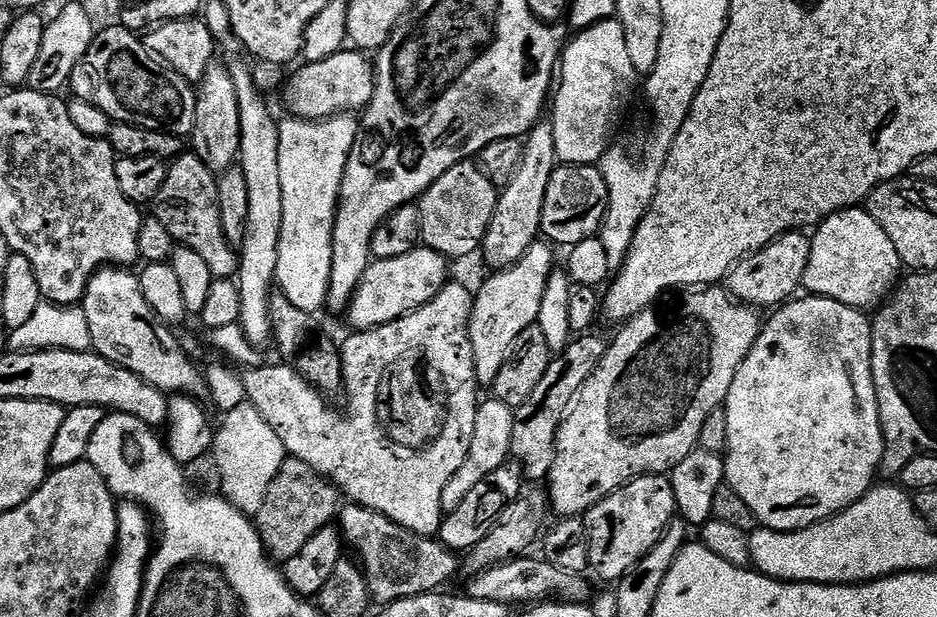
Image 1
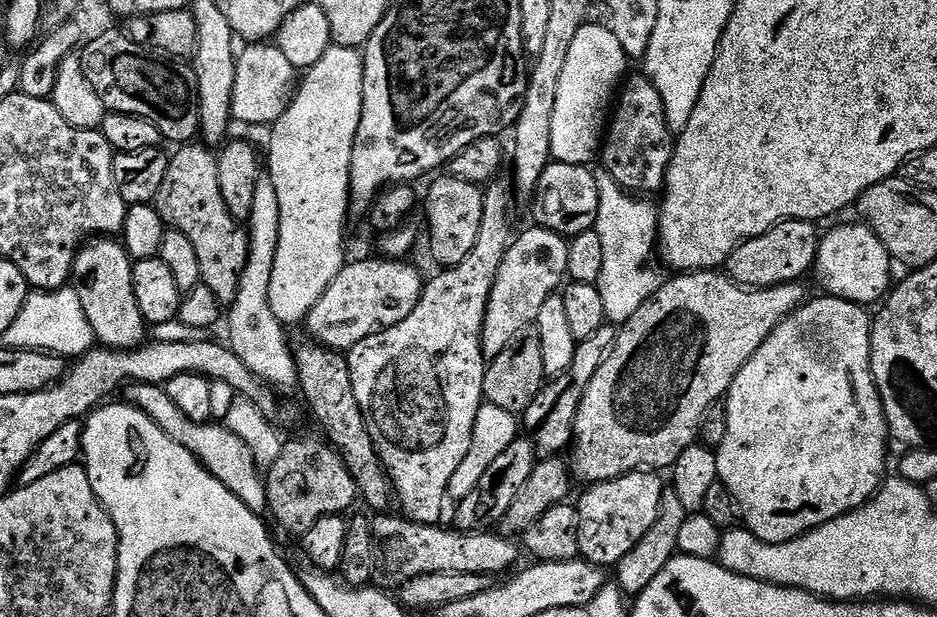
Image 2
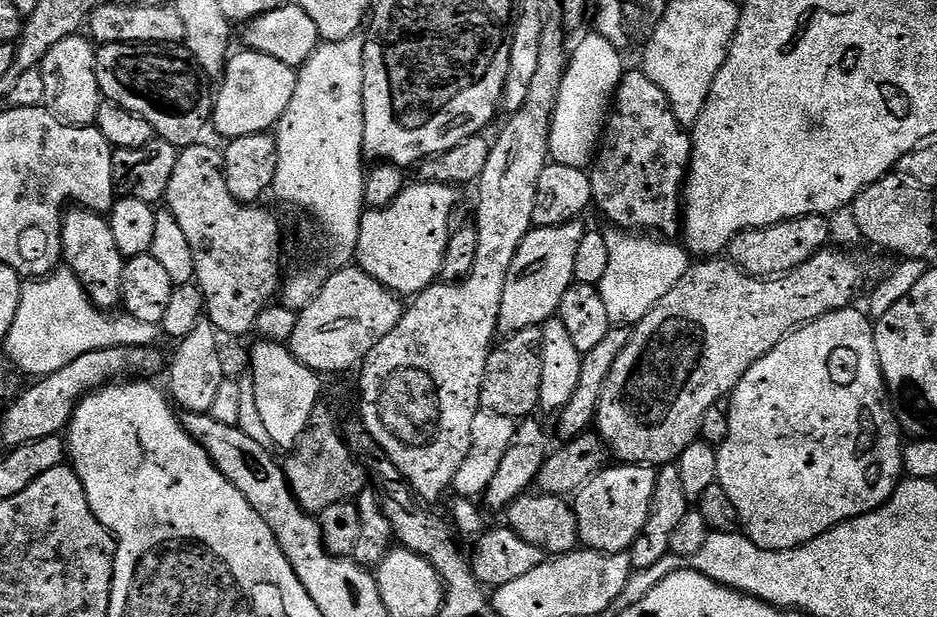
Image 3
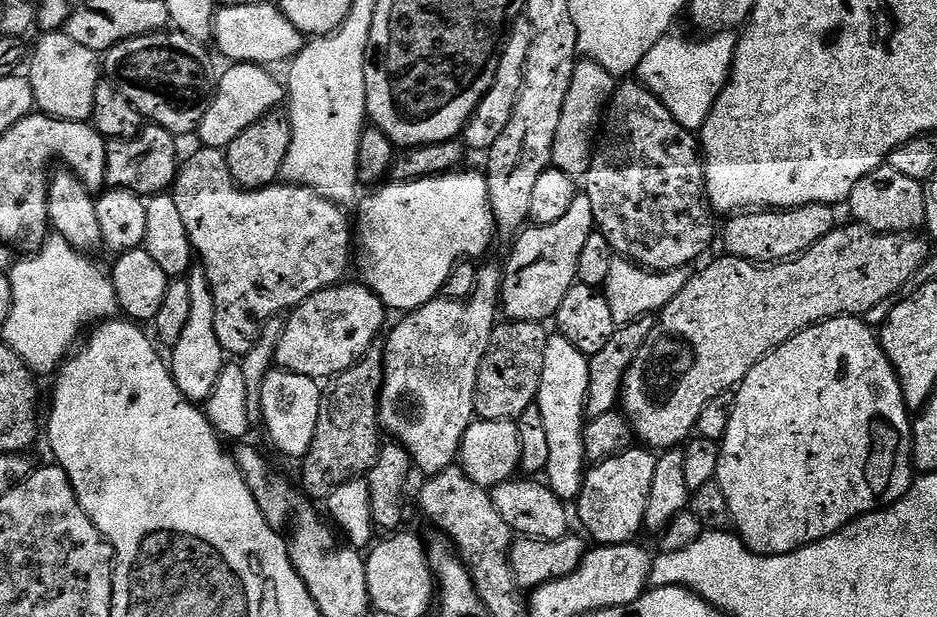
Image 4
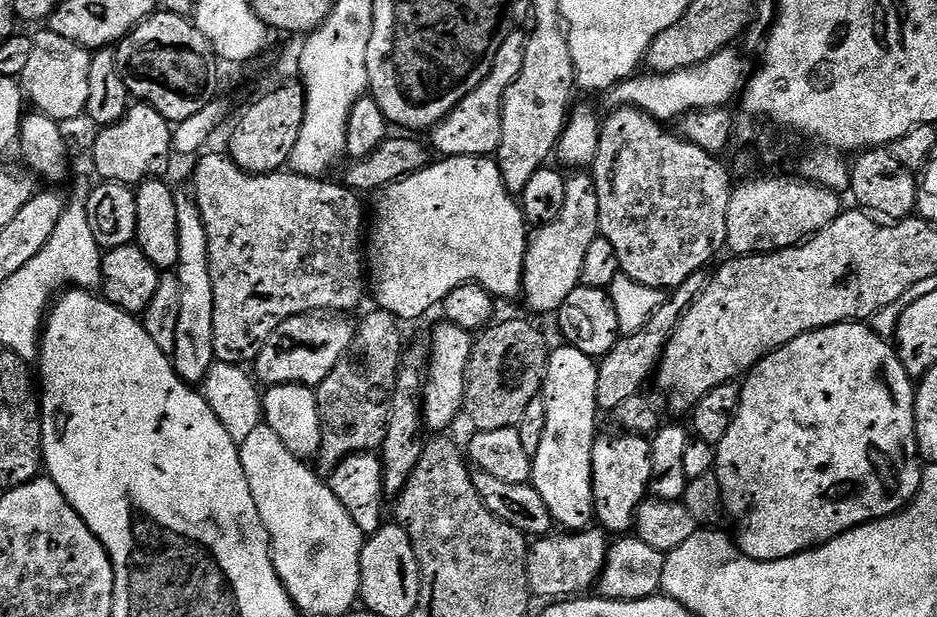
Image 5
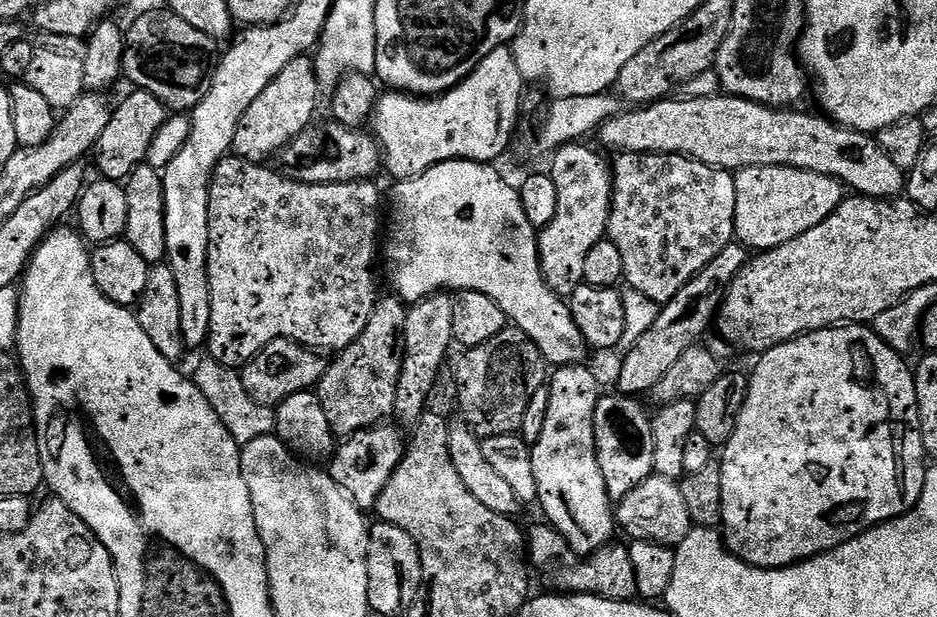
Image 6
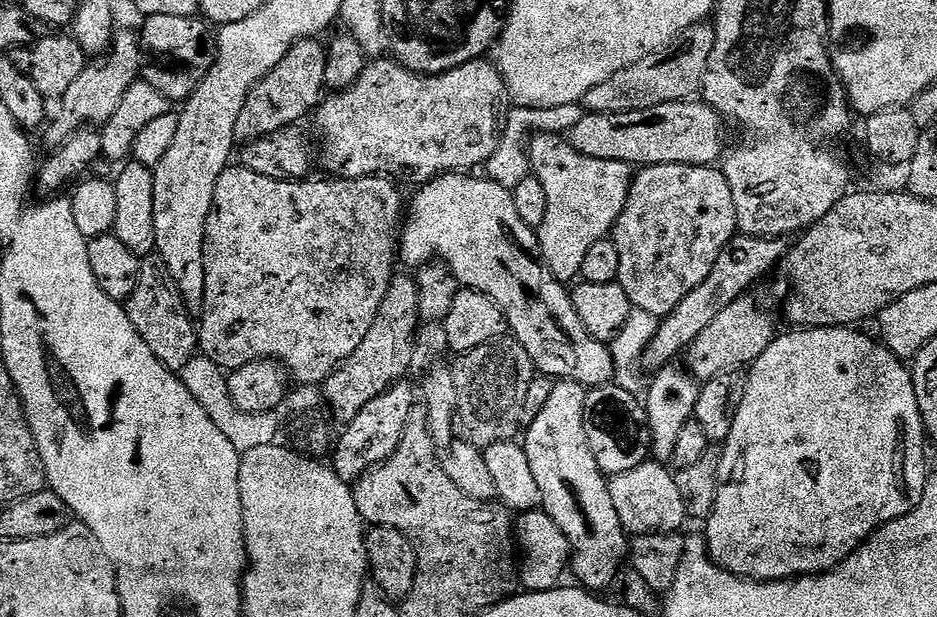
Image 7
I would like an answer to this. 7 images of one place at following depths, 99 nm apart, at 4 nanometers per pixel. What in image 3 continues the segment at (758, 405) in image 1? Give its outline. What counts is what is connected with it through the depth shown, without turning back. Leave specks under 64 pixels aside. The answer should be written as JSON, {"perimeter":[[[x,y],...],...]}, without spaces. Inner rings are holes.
{"perimeter":[[[856,306],[840,308],[837,312],[827,312],[822,318],[810,320],[807,324],[800,328],[795,328],[789,336],[782,338],[782,342],[778,342],[778,346],[774,346],[774,350],[770,350],[770,354],[766,354],[762,358],[758,358],[758,362],[754,362],[754,366],[750,366],[750,370],[746,370],[746,374],[738,382],[738,386],[732,389],[730,393],[730,434],[726,434],[726,442],[718,445],[716,457],[718,458],[718,474],[716,475],[716,483],[722,486],[722,490],[726,490],[726,495],[730,497],[730,502],[734,502],[734,510],[738,510],[738,518],[740,519],[739,527],[742,529],[743,535],[747,536],[750,542],[754,542],[754,546],[758,546],[762,550],[790,550],[802,546],[806,542],[810,542],[814,538],[818,538],[818,534],[826,534],[826,530],[830,530],[834,526],[838,526],[842,522],[846,522],[855,516],[861,516],[867,512],[872,512],[875,508],[880,508],[891,498],[894,490],[900,484],[904,471],[904,446],[905,441],[902,439],[900,431],[900,423],[896,420],[896,415],[892,409],[892,402],[888,399],[888,387],[884,384],[884,375],[880,369],[878,362],[878,354],[876,353],[876,343],[874,342],[874,324],[871,319],[863,311],[861,313]]]}

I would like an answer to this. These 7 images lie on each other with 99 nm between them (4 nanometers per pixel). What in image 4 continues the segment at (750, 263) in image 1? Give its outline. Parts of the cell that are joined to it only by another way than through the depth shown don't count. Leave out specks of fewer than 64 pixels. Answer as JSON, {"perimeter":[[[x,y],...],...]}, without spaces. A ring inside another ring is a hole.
{"perimeter":[[[807,204],[787,210],[744,210],[722,224],[722,240],[727,255],[749,260],[751,264],[765,265],[791,261],[801,252],[810,250],[826,234],[838,227],[837,209],[831,204]]]}

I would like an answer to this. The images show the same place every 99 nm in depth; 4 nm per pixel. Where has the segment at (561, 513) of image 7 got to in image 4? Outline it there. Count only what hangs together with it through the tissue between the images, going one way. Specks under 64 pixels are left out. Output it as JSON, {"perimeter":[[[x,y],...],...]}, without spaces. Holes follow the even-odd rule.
{"perimeter":[[[559,334],[549,335],[535,407],[542,414],[542,423],[546,425],[547,445],[550,446],[546,483],[550,491],[565,502],[575,501],[579,497],[586,475],[584,425],[590,386],[588,361],[589,357],[584,356],[582,350],[574,346],[574,342]]]}

